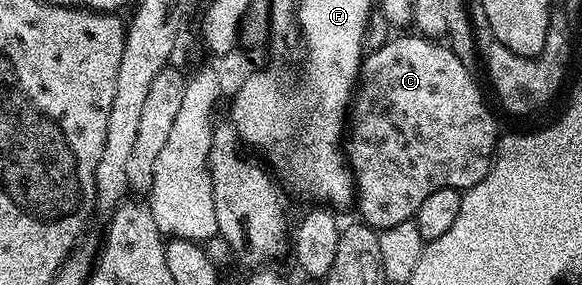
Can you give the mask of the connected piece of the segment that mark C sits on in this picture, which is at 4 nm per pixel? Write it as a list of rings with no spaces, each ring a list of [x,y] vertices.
[[[414,35],[418,37],[394,37],[391,41],[386,41],[375,53],[367,52],[362,62],[360,74],[360,84],[352,97],[352,104],[348,110],[348,132],[344,137],[344,152],[346,160],[351,169],[354,170],[356,178],[356,209],[362,212],[361,220],[375,231],[381,231],[392,227],[401,221],[411,220],[414,212],[424,203],[428,195],[437,189],[457,189],[465,191],[470,189],[484,175],[488,175],[490,163],[494,159],[496,146],[500,140],[498,125],[494,122],[494,117],[490,114],[490,109],[486,106],[486,101],[482,98],[482,93],[478,90],[478,81],[471,69],[464,67],[460,59],[445,44],[431,39],[425,35]]]

